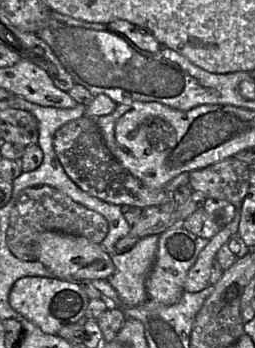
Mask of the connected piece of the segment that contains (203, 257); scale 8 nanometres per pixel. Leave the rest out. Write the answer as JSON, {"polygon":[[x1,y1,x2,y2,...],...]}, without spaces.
{"polygon":[[224,226,209,240,208,244,199,253,196,262,188,272,184,283,185,292,199,292,210,285,213,261,219,249,230,236,231,233,229,229]]}

